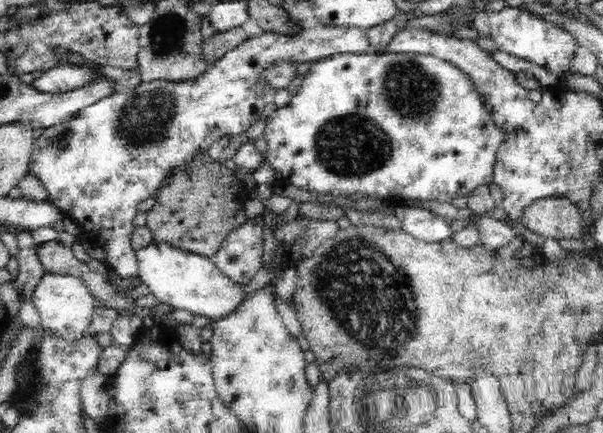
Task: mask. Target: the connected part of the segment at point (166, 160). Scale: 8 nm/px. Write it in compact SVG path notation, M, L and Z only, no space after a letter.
M302 23L298 24L298 28L300 28L300 31L296 35L285 35L285 33L264 31L263 34L248 39L238 48L226 52L218 61L215 61L207 70L205 70L202 76L198 79L181 82L155 79L151 82L145 82L142 80L136 88L121 88L117 90L117 92L112 93L111 96L102 98L99 102L95 102L95 104L87 106L86 109L80 110L79 113L70 119L60 122L58 125L43 129L43 133L34 140L28 172L34 173L34 175L43 183L48 194L48 200L56 207L59 207L59 212L63 213L64 218L66 220L67 218L77 219L77 221L81 223L81 230L85 239L88 242L93 243L94 246L101 248L106 253L106 266L109 272L116 274L123 280L134 280L135 277L138 276L138 258L131 243L131 233L136 227L133 225L132 220L138 214L137 206L139 206L139 203L147 200L154 194L157 188L165 182L165 176L168 172L176 165L183 163L184 160L195 151L208 151L213 142L219 141L223 136L239 136L241 132L245 132L249 129L257 118L262 116L265 105L273 103L273 97L275 96L276 90L268 88L268 86L264 84L264 80L260 78L260 72L263 71L269 63L274 63L279 59L285 58L293 59L293 61L297 61L299 64L301 64L301 62L316 63L318 60L321 60L321 58L333 54L374 53L365 29L335 25L305 28Z

